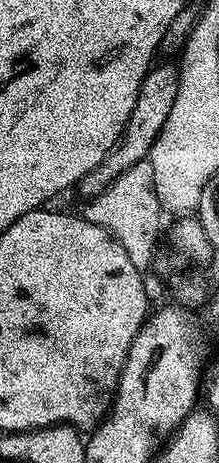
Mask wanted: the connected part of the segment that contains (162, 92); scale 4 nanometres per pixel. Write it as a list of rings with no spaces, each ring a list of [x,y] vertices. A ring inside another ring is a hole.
[[[161,61],[155,62],[140,85],[140,93],[136,97],[136,109],[132,109],[132,117],[128,117],[128,125],[124,129],[121,139],[118,140],[118,144],[110,150],[110,156],[96,170],[85,175],[76,184],[76,191],[86,195],[84,197],[96,196],[105,191],[106,187],[130,166],[136,165],[137,162],[145,160],[149,156],[160,129],[164,129],[164,121],[168,121],[168,113],[172,113],[177,88],[177,66],[173,62],[171,64],[161,63]]]

